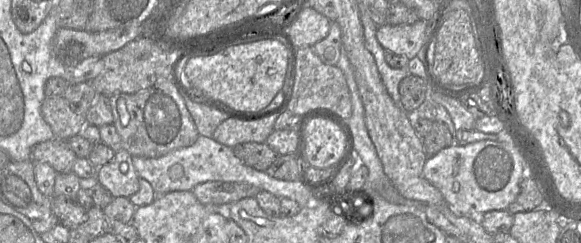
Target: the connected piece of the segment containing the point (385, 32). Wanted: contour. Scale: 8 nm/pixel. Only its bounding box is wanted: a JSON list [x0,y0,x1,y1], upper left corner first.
[376,20,430,59]

